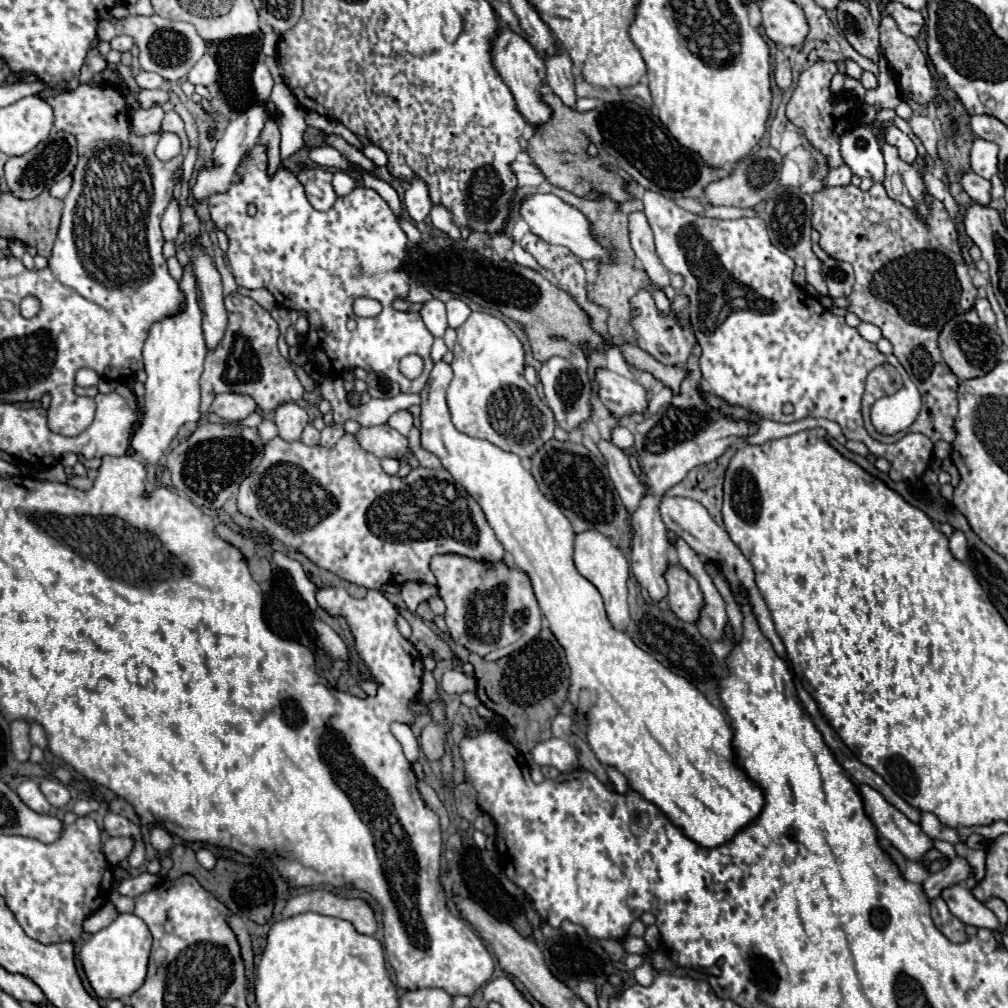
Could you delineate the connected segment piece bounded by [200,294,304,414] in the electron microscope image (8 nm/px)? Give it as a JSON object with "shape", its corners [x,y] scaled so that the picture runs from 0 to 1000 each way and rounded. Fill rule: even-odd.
{"shape":[[[226,292],[222,294],[222,302],[226,308],[226,325],[220,335],[220,339],[206,349],[202,359],[202,369],[198,375],[198,387],[200,387],[200,411],[206,409],[206,403],[210,401],[210,389],[234,389],[248,393],[260,411],[272,409],[278,401],[284,399],[296,399],[302,391],[302,385],[298,377],[294,375],[292,367],[288,365],[286,357],[280,355],[276,349],[276,321],[268,313],[266,308],[262,308],[256,300],[252,300],[246,294],[240,292]]]}

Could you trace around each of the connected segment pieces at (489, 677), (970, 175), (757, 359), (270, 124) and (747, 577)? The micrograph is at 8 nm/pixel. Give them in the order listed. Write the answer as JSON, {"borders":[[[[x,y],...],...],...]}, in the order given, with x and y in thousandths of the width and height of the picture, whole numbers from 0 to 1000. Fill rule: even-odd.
{"borders":[[[[544,623],[526,635],[518,645],[484,657],[474,649],[466,649],[470,671],[474,675],[476,694],[492,708],[500,710],[510,722],[508,738],[516,746],[526,746],[534,736],[546,732],[546,716],[562,696],[563,687],[563,659],[558,641],[552,637]]],[[[954,171],[952,185],[958,188],[960,194],[964,194],[964,198],[972,202],[982,202],[982,181],[978,177],[972,177],[966,171]]],[[[639,190],[637,194],[637,202],[639,202],[639,212],[643,216],[643,222],[649,230],[649,240],[651,240],[651,252],[653,256],[657,258],[657,262],[661,264],[663,270],[667,272],[675,272],[679,276],[679,286],[677,290],[685,296],[685,306],[683,306],[683,313],[685,313],[685,321],[688,325],[688,331],[690,331],[690,337],[692,341],[696,343],[696,353],[694,353],[694,367],[696,367],[696,377],[698,377],[698,383],[702,383],[704,389],[712,391],[714,395],[718,395],[722,401],[732,401],[736,405],[742,405],[746,409],[750,409],[754,415],[762,415],[762,417],[768,417],[768,419],[788,419],[788,417],[794,417],[794,415],[800,415],[800,413],[806,413],[806,415],[821,415],[825,419],[831,419],[837,433],[841,437],[853,437],[859,440],[859,444],[863,446],[863,450],[867,452],[873,452],[873,454],[879,454],[883,458],[883,474],[887,478],[895,478],[895,476],[911,476],[917,466],[921,464],[923,456],[925,456],[925,446],[927,446],[927,440],[923,435],[919,435],[917,431],[899,431],[895,437],[887,438],[887,440],[873,440],[869,437],[865,437],[861,433],[861,429],[857,427],[857,421],[855,421],[855,411],[853,411],[853,397],[855,397],[855,391],[857,391],[857,379],[859,379],[859,373],[861,369],[871,363],[871,361],[877,361],[879,359],[879,353],[871,349],[869,341],[865,339],[859,339],[857,335],[853,335],[853,331],[849,329],[849,325],[843,325],[839,319],[837,319],[837,313],[827,313],[825,310],[821,310],[810,296],[806,296],[802,290],[798,290],[796,286],[792,286],[788,280],[786,280],[786,268],[788,268],[788,260],[786,256],[782,256],[778,250],[774,250],[770,244],[766,244],[764,236],[762,236],[762,230],[760,230],[760,224],[758,224],[758,218],[756,216],[732,216],[732,218],[710,218],[710,216],[702,216],[702,214],[694,214],[694,212],[687,212],[675,204],[671,204],[665,196],[659,196],[657,192],[651,192],[651,190]],[[784,399],[788,403],[788,409],[784,413],[778,413],[776,411],[776,403]]],[[[266,117],[264,125],[258,133],[258,141],[262,141],[266,145],[266,173],[274,173],[276,167],[280,165],[280,157],[278,157],[278,127],[274,123],[274,119]]],[[[659,492],[657,494],[657,500],[655,500],[655,510],[657,510],[657,516],[661,520],[661,524],[665,528],[669,528],[671,532],[679,534],[679,538],[683,538],[683,542],[687,542],[687,546],[690,546],[690,550],[694,550],[694,554],[702,554],[702,556],[708,556],[714,560],[716,567],[720,569],[720,575],[724,577],[726,585],[732,587],[732,579],[738,579],[740,585],[742,585],[742,593],[748,601],[748,609],[750,609],[750,615],[754,619],[754,625],[758,627],[758,631],[766,637],[768,645],[774,649],[774,651],[780,651],[780,645],[778,645],[778,639],[776,635],[772,633],[770,625],[768,625],[768,617],[764,613],[764,605],[756,593],[756,589],[752,587],[752,581],[748,577],[748,563],[746,560],[742,558],[742,554],[734,548],[734,544],[724,536],[722,528],[718,526],[718,522],[710,520],[708,514],[702,510],[702,506],[690,498],[690,496],[685,496],[685,494],[665,494],[665,492]]]]}

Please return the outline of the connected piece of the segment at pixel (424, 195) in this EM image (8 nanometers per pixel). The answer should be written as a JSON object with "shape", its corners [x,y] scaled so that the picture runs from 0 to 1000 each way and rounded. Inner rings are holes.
{"shape":[[[411,177],[405,187],[403,187],[403,194],[401,194],[401,204],[407,212],[407,216],[411,220],[419,220],[429,206],[429,198],[425,194],[425,187],[417,177]]]}

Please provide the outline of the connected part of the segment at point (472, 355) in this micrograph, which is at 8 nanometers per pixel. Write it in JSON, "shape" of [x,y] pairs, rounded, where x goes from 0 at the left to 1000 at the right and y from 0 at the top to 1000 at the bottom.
{"shape":[[[468,310],[464,317],[452,327],[454,337],[450,343],[448,367],[450,375],[444,383],[444,405],[448,411],[450,423],[470,435],[480,435],[494,442],[496,446],[508,448],[516,454],[528,454],[544,437],[550,435],[550,411],[534,393],[532,385],[526,383],[520,375],[520,343],[514,333],[492,313],[482,310]]]}

